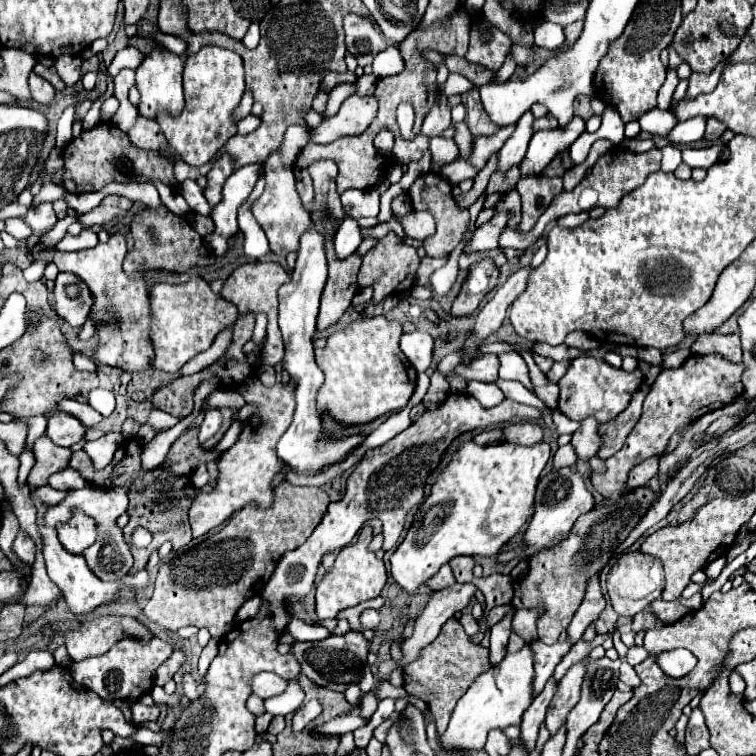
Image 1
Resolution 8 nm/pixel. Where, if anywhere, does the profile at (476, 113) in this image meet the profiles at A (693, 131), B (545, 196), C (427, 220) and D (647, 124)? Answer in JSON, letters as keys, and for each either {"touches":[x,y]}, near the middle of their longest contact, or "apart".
{"A":"apart","B":"apart","C":"apart","D":"apart"}

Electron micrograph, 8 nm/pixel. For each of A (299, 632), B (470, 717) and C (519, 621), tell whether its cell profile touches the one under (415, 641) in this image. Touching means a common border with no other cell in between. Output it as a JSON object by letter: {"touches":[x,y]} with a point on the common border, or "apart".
{"A":"apart","B":"apart","C":"apart"}

